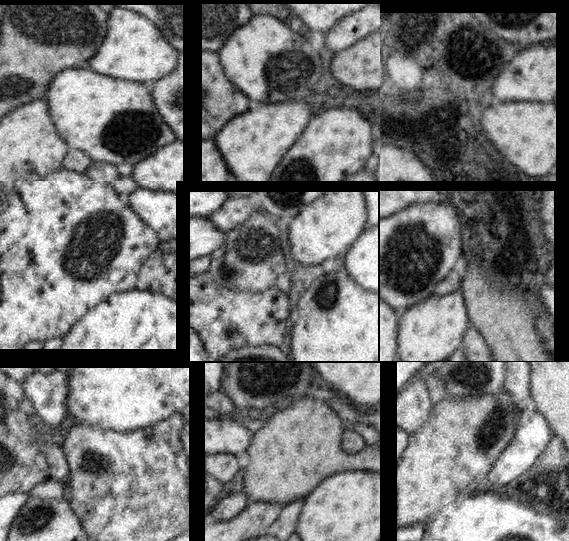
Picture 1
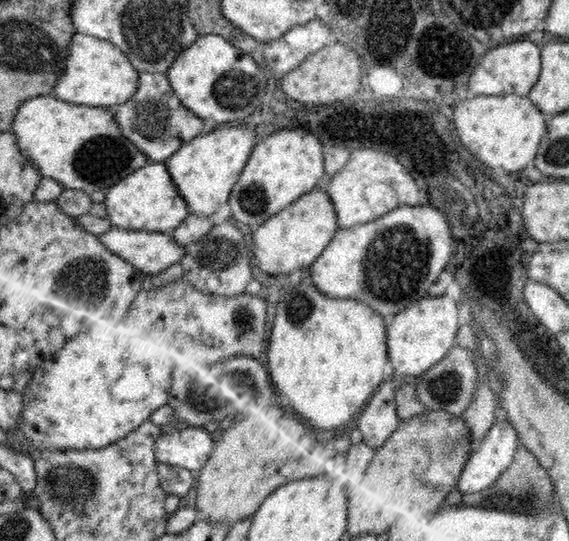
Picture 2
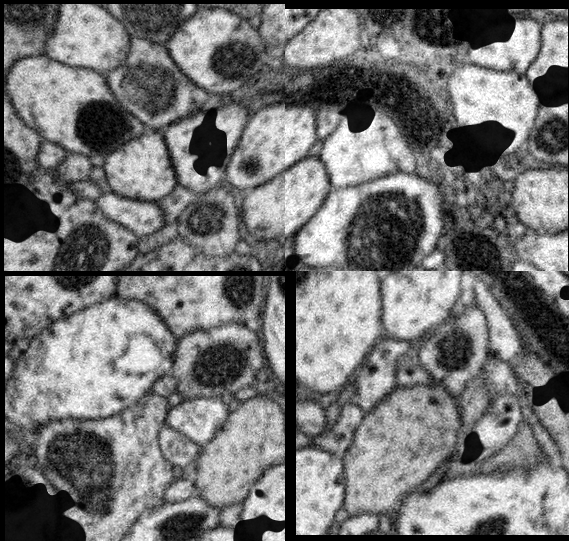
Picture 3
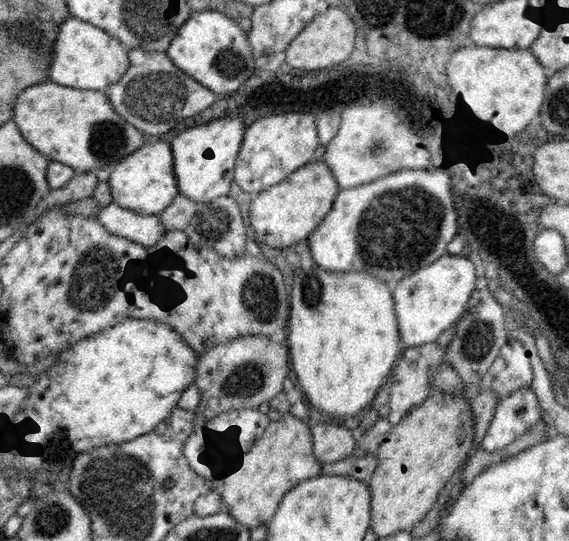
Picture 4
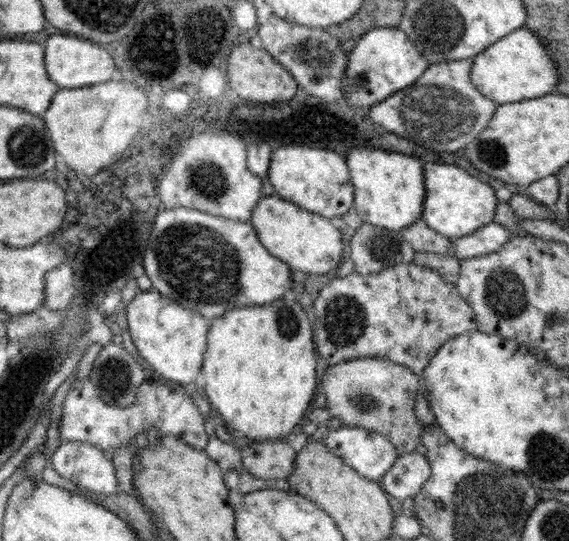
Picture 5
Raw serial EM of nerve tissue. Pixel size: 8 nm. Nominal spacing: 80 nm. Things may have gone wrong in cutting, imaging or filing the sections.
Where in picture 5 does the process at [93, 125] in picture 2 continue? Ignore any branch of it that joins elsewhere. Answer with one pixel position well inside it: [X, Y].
[527, 141]

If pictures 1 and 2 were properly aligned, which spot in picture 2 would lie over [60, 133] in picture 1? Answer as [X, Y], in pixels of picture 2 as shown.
[36, 161]

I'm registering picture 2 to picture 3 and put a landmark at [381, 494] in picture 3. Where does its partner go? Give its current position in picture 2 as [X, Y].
[377, 518]

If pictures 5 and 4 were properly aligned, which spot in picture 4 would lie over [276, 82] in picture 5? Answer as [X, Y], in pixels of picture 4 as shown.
[302, 52]

